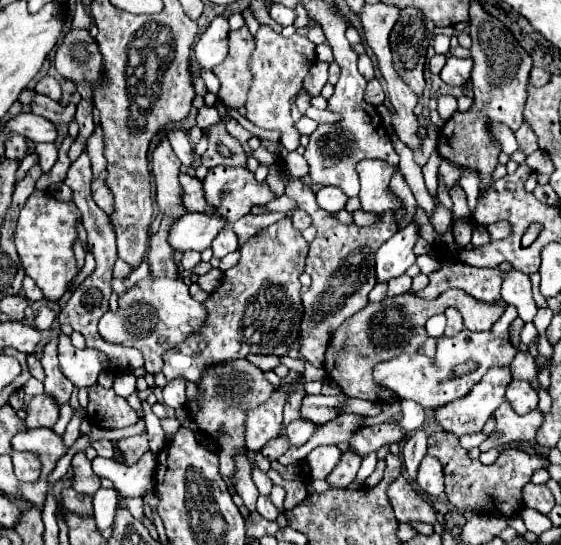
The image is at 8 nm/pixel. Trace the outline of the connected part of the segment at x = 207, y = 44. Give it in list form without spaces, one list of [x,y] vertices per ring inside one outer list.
[[[216,16],[200,40],[194,44],[194,60],[200,70],[212,70],[228,54],[228,20]]]

